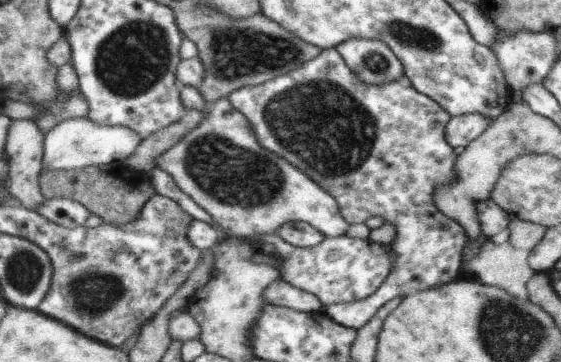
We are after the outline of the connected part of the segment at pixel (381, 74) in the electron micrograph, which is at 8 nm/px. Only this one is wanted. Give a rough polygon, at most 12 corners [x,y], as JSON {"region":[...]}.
{"region":[[381,41],[336,46],[368,85],[407,83],[401,61]]}

